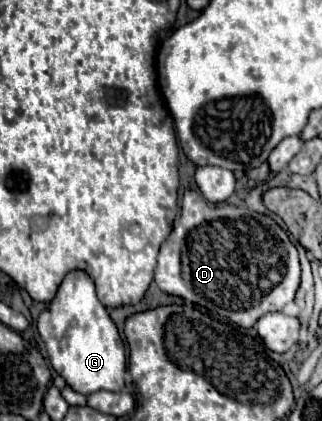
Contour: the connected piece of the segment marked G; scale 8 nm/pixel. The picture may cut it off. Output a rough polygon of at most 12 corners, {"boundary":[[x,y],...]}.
{"boundary":[[83,270],[37,320],[79,394],[125,388],[125,348]]}

